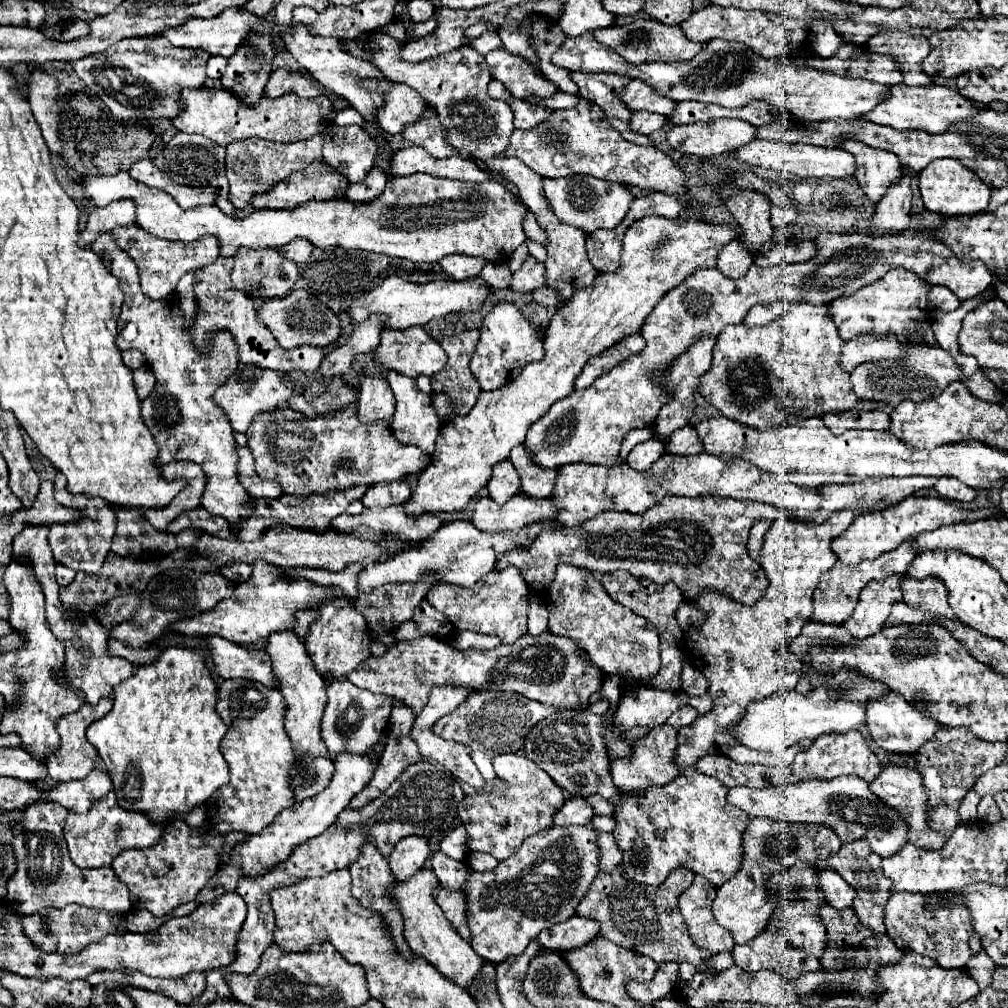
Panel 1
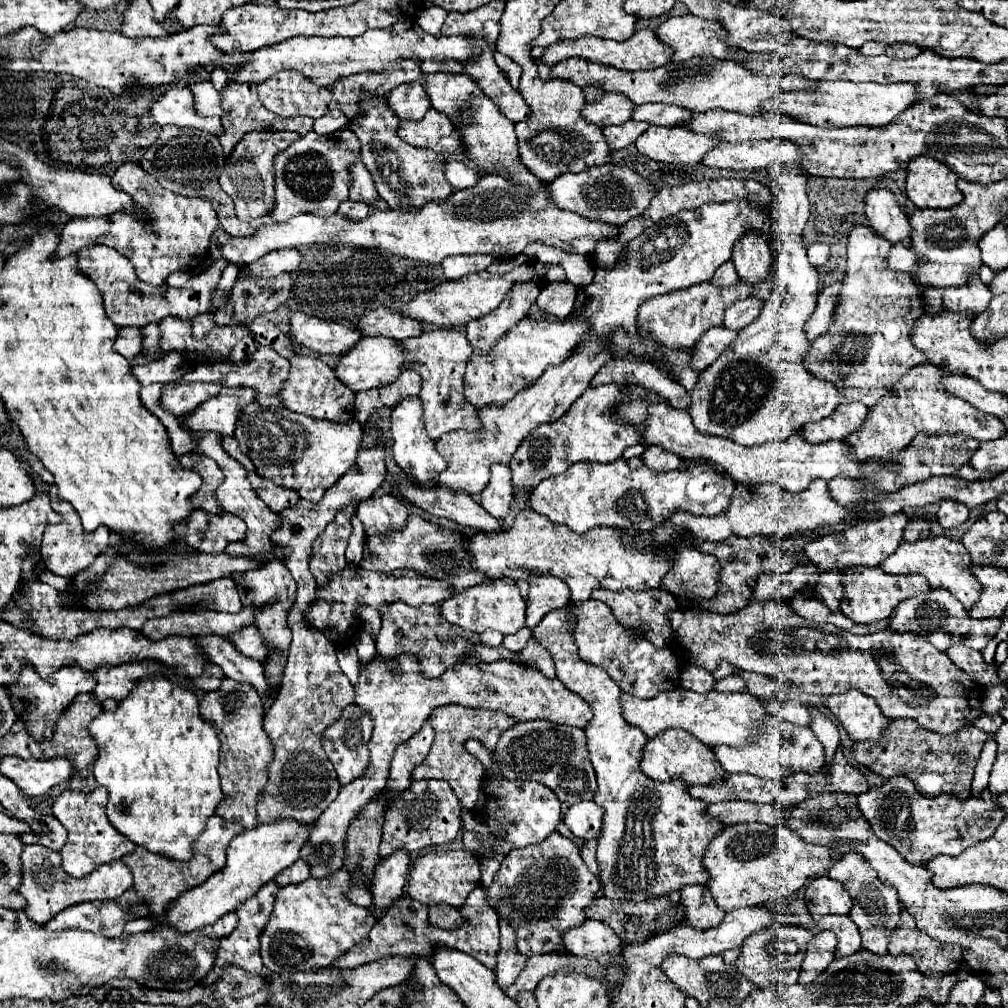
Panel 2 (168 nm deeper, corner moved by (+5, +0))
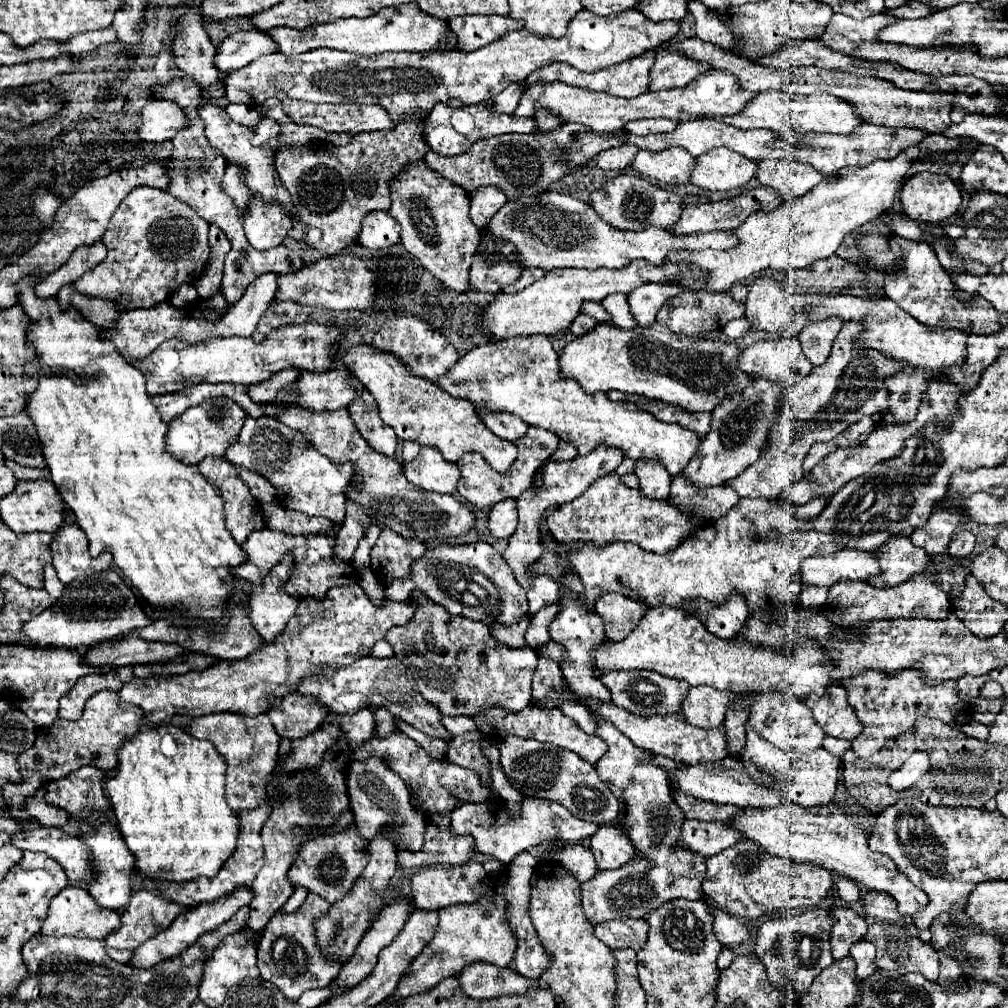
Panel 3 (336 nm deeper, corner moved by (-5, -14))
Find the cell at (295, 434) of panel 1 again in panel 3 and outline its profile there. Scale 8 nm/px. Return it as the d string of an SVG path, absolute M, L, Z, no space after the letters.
M246 418L240 438L228 446L226 450L226 460L232 464L238 464L250 472L256 472L264 478L268 478L276 490L278 490L278 504L288 508L288 510L296 510L308 516L326 516L328 520L332 520L334 524L342 524L344 516L346 516L346 506L342 506L342 494L350 484L352 478L352 464L330 464L328 458L324 458L320 452L316 452L316 448L312 448L312 444L308 444L304 440L304 436L300 436L300 432L278 424L276 420L268 420L268 418Z

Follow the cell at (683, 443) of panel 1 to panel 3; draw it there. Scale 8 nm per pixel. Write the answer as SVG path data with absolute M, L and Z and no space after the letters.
M636 460L634 474L638 476L638 490L646 498L664 500L668 496L668 488L672 482L672 476L658 460Z

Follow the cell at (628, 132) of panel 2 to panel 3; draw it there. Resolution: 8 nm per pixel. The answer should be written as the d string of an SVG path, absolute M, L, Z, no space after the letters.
M622 144L618 148L610 148L604 150L596 156L596 160L592 160L592 166L602 168L602 170L622 170L632 162L632 156L638 152L636 146L632 144Z

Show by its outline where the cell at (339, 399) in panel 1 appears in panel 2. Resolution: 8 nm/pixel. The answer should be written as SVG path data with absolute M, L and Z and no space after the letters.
M260 350L250 362L244 362L244 364L214 364L214 366L196 364L182 376L182 382L224 382L226 386L250 386L258 394L256 402L264 406L272 406L274 402L280 404L276 390L278 390L280 380L286 380L288 370L290 370L288 360L274 354L274 350Z

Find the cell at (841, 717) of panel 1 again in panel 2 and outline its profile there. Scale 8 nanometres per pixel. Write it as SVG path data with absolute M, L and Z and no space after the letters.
M676 688L662 692L654 698L638 698L632 694L622 696L622 714L624 720L632 726L638 726L648 738L660 734L666 728L682 728L690 734L694 734L702 744L714 748L718 744L728 744L728 746L738 746L746 748L756 744L758 740L762 742L764 738L764 724L770 718L770 714L764 708L764 702L760 698L754 698L752 694L722 694L722 692L706 692L698 694L692 690Z

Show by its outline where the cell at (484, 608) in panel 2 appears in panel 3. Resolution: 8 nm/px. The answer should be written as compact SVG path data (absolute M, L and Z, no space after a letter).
M524 616L524 620L512 624L512 628L492 628L492 636L496 640L512 646L512 648L520 648L520 646L526 644L524 632L526 632L528 624L530 624L530 620L528 620L528 616Z

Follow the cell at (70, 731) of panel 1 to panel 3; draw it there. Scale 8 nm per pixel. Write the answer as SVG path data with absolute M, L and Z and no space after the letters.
M104 690L92 696L84 708L82 718L70 722L70 720L56 720L52 726L42 728L38 732L34 748L28 752L22 752L18 756L20 768L24 768L24 776L28 780L24 784L6 784L4 796L8 796L8 804L12 804L10 810L16 810L16 804L22 804L28 796L34 794L40 788L40 780L48 780L46 772L52 772L52 780L58 780L66 776L68 772L74 772L82 766L96 766L100 770L114 770L118 764L118 748L120 744L140 730L144 712L137 706L119 701L118 692Z

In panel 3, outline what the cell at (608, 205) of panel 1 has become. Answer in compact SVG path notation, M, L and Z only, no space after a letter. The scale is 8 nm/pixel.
M626 174L612 178L600 190L596 190L590 196L590 204L614 228L646 228L646 226L672 228L680 220L684 208L684 200L674 192L666 192L642 178L626 176Z

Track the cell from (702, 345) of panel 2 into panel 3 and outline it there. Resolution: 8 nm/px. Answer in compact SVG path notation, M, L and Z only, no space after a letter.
M778 338L744 348L740 352L740 368L784 386L794 382L794 376L808 376L814 366L802 354L798 338Z

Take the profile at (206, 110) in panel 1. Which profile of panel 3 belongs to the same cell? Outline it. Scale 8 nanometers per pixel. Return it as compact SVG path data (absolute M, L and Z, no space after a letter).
M152 100L148 102L142 112L142 124L138 126L138 138L142 142L166 142L170 140L184 124L188 124L184 112L166 100Z

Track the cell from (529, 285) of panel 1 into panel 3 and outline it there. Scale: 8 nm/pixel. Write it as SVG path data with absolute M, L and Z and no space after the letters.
M542 334L478 346L462 356L442 378L434 380L434 384L454 398L468 400L478 416L486 412L510 412L530 426L556 432L556 436L568 436L580 456L604 444L618 448L630 460L656 456L672 476L678 476L700 444L694 432L676 424L664 424L632 402L612 402L602 392L586 394L574 378L562 376L558 354L550 338Z

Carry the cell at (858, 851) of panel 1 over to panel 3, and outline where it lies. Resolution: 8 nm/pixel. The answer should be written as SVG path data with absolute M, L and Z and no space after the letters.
M868 892L864 900L860 900L864 906L864 920L868 924L868 934L866 940L876 946L876 964L882 970L896 970L896 972L918 972L926 980L934 982L940 976L940 962L938 962L938 952L928 944L922 942L920 938L912 938L904 926L904 916L898 912L896 900L888 896L886 892Z

